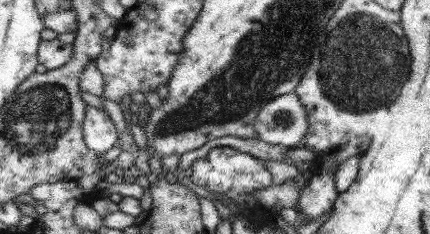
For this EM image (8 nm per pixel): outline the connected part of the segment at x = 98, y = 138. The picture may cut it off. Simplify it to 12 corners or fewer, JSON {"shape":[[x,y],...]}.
{"shape":[[87,106],[86,145],[96,154],[116,146],[117,128],[108,113]]}

